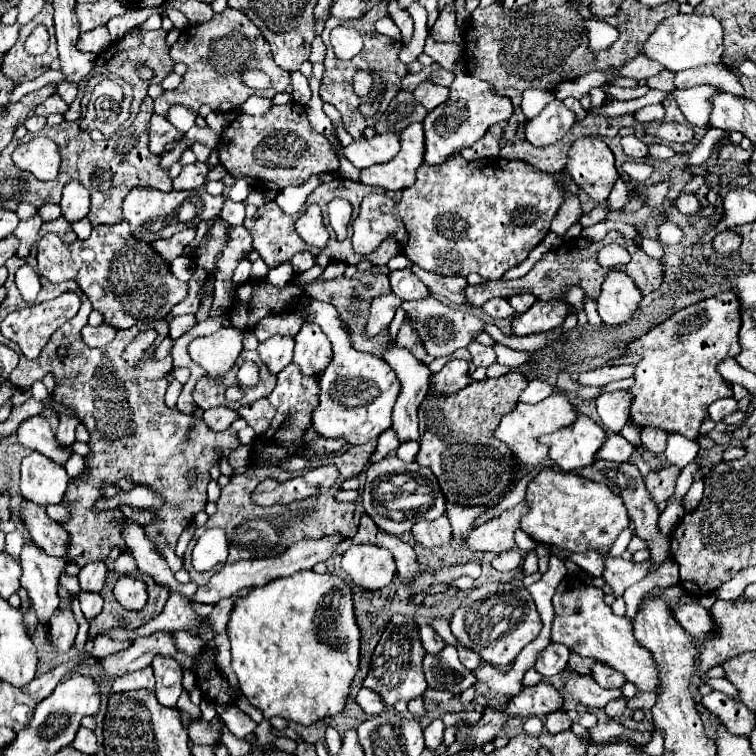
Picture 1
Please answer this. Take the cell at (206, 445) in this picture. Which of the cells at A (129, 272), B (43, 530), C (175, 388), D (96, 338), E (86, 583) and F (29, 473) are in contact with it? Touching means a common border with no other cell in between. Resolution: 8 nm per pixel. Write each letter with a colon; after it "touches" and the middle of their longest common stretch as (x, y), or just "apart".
A: touches (72, 280)
B: touches (68, 538)
C: touches (164, 397)
D: touches (94, 346)
E: touches (92, 561)
F: touches (65, 491)

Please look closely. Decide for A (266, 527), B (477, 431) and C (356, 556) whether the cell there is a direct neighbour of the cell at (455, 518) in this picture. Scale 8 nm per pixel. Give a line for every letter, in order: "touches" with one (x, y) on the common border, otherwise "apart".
A: apart
B: touches (468, 506)
C: apart

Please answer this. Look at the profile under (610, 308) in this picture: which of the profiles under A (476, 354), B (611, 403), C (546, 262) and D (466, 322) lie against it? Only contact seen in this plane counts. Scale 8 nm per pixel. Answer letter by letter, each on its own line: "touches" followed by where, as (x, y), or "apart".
A: apart
B: apart
C: touches (602, 283)
D: apart

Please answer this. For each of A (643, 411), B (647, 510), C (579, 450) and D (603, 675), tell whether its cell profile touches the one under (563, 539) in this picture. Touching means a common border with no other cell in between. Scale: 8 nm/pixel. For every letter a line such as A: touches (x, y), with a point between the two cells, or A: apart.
A: apart
B: touches (610, 490)
C: touches (562, 470)
D: apart

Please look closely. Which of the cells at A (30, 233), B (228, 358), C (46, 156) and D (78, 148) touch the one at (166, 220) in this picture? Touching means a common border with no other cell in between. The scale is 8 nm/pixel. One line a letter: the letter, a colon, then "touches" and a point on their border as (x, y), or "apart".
A: apart
B: apart
C: apart
D: touches (139, 186)

